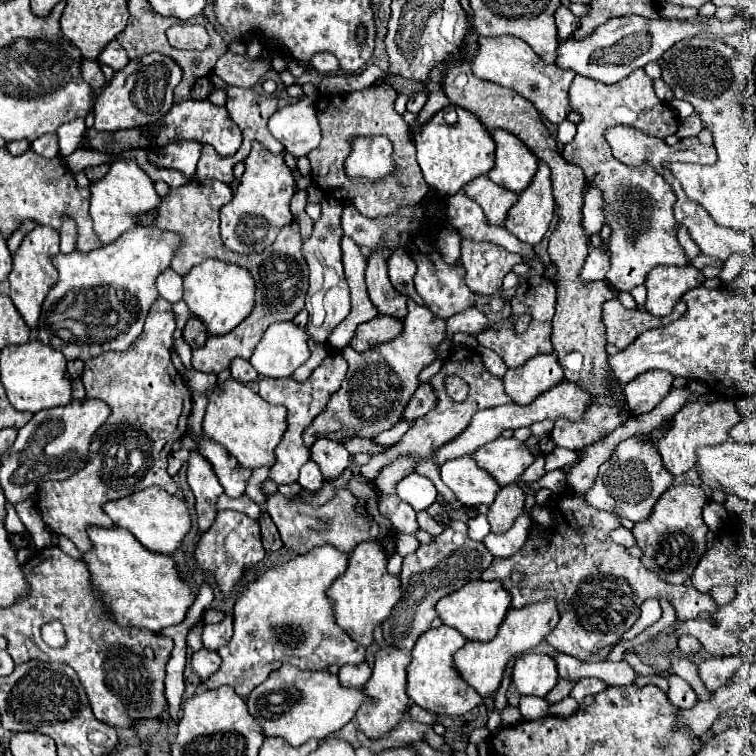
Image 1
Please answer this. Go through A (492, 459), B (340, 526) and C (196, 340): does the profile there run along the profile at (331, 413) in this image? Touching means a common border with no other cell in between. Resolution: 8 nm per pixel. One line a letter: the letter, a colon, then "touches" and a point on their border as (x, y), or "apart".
A: apart
B: apart
C: apart

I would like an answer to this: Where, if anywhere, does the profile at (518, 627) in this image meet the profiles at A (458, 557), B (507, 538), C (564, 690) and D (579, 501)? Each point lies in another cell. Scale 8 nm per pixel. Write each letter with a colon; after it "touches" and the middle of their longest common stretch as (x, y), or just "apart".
A: apart
B: apart
C: apart
D: touches (541, 600)

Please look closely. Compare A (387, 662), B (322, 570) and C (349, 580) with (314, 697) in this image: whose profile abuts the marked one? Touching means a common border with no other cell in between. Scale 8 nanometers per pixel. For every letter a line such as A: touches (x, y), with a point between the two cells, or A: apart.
A: touches (364, 703)
B: touches (292, 666)
C: apart

